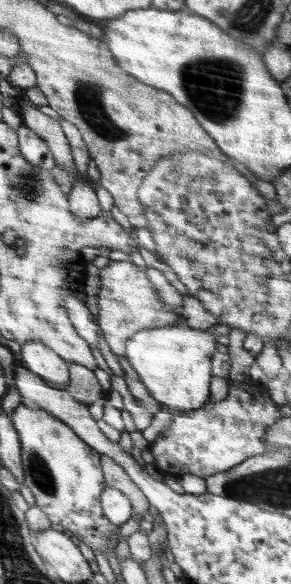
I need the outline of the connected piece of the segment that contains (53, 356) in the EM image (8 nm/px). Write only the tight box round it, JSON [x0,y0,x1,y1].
[22,341,72,389]

